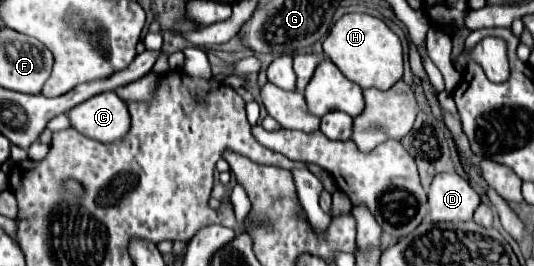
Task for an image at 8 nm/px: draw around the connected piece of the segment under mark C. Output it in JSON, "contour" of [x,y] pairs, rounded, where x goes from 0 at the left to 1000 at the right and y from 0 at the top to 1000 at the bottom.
{"contour":[[[213,342],[184,350],[142,395],[131,410],[127,447],[142,492],[191,538],[228,523],[243,485],[240,402]]]}

